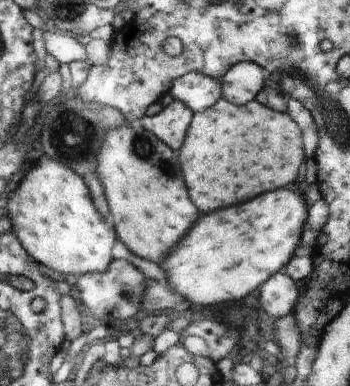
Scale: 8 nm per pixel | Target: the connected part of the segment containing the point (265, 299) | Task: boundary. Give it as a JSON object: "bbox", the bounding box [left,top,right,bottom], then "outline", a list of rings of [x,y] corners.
{"bbox":[259,274,299,319],"outline":[[[277,274],[261,286],[259,302],[269,316],[279,319],[291,313],[299,292],[297,284],[289,276]]]}

